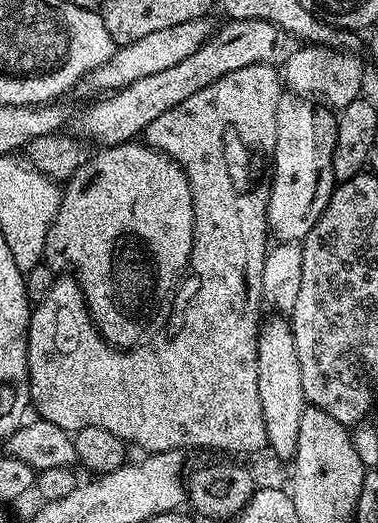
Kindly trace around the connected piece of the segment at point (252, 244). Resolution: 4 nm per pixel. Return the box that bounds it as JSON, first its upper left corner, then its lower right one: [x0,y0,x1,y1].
[27,65,285,455]

